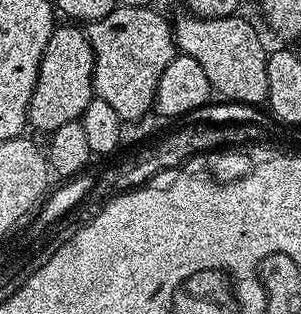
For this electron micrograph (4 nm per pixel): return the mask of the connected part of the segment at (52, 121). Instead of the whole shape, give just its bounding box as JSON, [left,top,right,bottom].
[26,24,95,132]

